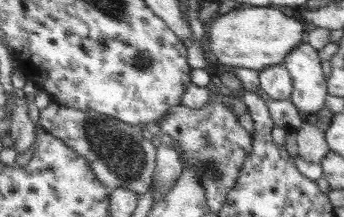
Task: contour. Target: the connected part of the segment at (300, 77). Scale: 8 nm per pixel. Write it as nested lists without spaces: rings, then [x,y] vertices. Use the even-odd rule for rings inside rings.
[[[306,42],[290,50],[282,62],[294,82],[288,100],[300,114],[304,114],[306,120],[312,120],[322,108],[326,108],[324,104],[328,96],[328,80],[324,80],[320,62],[322,60],[318,58],[318,52]]]

